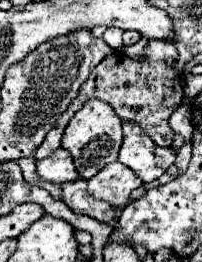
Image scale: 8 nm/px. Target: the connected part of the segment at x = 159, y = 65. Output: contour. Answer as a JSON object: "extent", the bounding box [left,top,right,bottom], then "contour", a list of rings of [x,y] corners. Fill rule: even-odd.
{"extent":[34,41,184,159],"contour":[[[148,41],[146,57],[142,59],[126,59],[124,53],[116,53],[116,55],[108,55],[106,59],[102,59],[96,69],[90,73],[88,81],[80,87],[78,97],[70,103],[70,107],[64,111],[64,115],[60,115],[56,127],[52,127],[52,131],[48,131],[44,143],[36,149],[34,157],[36,159],[44,159],[48,157],[52,151],[56,151],[60,147],[60,139],[62,133],[68,125],[68,121],[74,117],[74,113],[88,101],[88,99],[102,99],[108,105],[112,105],[112,109],[116,111],[116,115],[120,119],[130,119],[136,121],[144,133],[158,145],[162,147],[170,147],[172,145],[172,137],[174,131],[168,125],[170,115],[182,105],[182,87],[184,87],[184,71],[176,69],[176,47],[168,41]]]}

